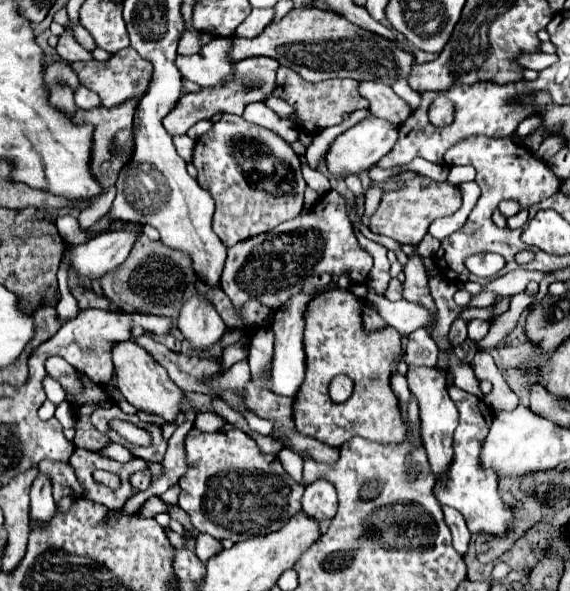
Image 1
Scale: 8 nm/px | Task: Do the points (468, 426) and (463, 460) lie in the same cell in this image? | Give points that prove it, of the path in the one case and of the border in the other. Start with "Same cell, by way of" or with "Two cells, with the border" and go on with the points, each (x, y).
Same cell, by way of (464, 443)

